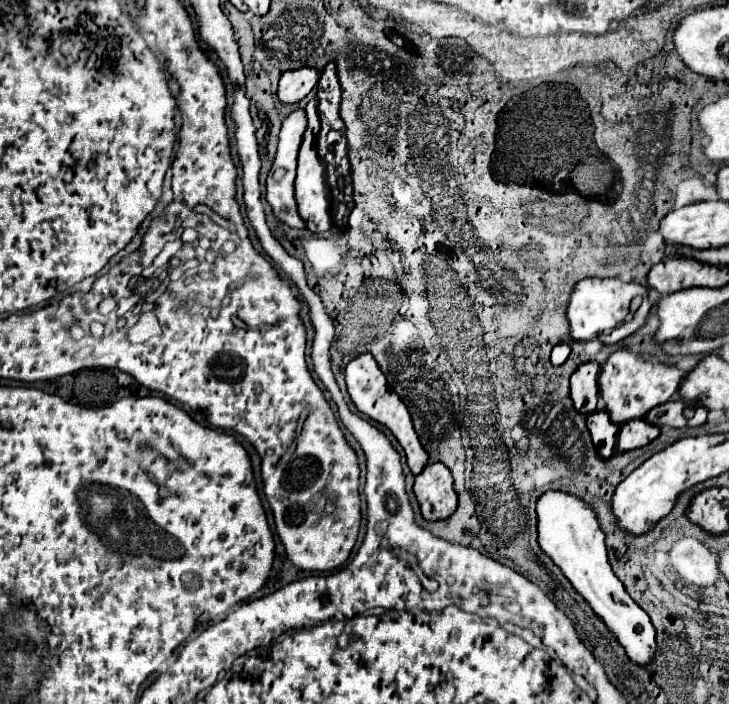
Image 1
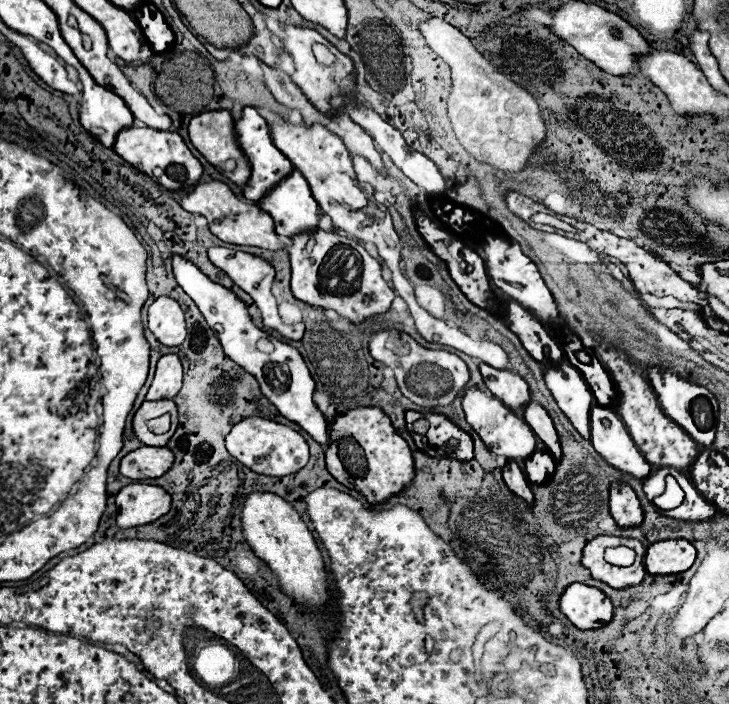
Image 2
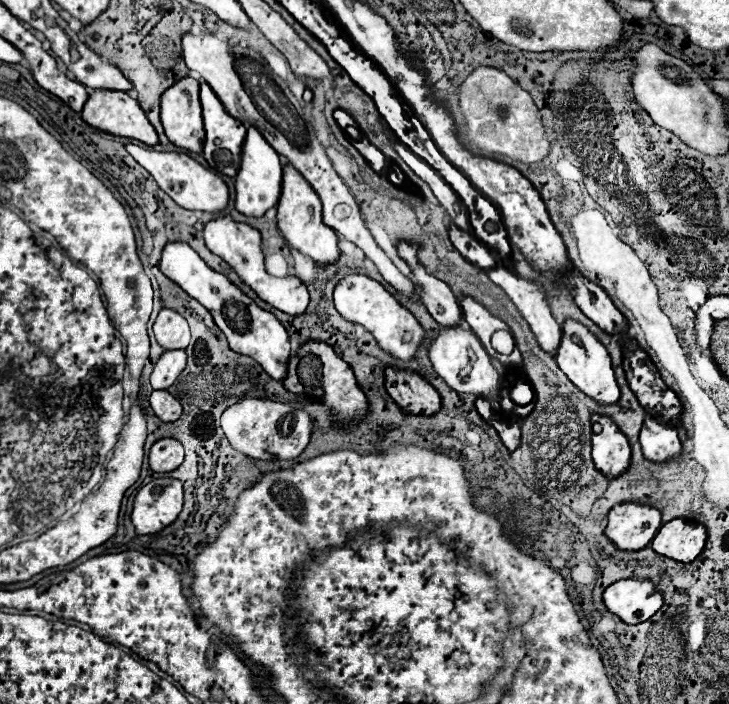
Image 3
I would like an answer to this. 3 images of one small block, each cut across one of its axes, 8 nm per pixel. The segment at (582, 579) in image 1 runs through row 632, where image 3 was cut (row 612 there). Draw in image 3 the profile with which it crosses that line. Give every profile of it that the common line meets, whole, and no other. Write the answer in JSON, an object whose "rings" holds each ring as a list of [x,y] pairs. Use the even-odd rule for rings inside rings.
{"rings":[[[618,580],[604,592],[606,608],[626,624],[640,624],[662,606],[662,592],[650,580]]]}

